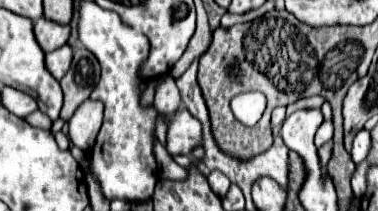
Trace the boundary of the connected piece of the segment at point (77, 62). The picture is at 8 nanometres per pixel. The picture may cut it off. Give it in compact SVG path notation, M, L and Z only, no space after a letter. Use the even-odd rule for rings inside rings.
M74 45L74 61L68 73L60 79L62 91L64 91L64 107L60 117L70 119L74 111L90 97L94 91L94 85L98 85L100 77L100 65L98 59L82 45Z

